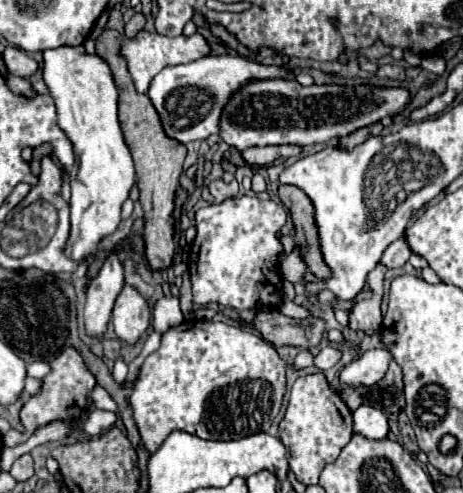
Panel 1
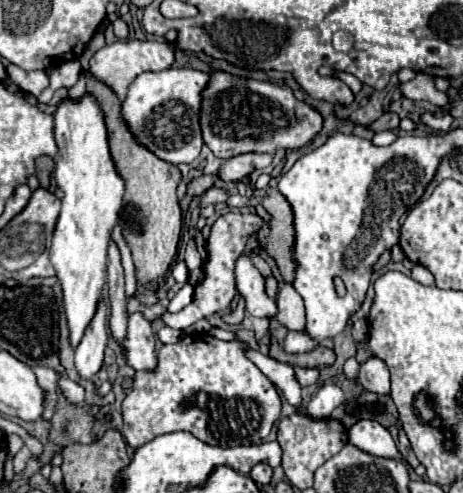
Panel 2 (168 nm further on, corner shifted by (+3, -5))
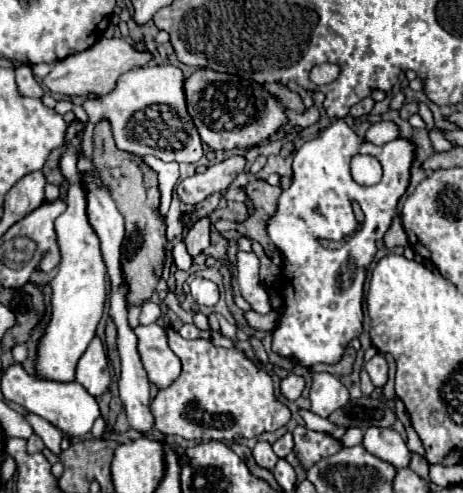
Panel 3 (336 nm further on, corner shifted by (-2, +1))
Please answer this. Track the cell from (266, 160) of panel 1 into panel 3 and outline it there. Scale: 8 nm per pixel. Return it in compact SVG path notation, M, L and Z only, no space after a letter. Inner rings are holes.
M229 156L223 162L209 166L203 174L195 174L187 178L177 188L181 202L195 206L203 202L207 196L215 192L223 192L245 170L245 162L247 162L245 156Z

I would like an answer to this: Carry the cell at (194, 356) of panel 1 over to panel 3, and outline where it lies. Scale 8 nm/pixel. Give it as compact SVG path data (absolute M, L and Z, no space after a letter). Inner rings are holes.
M177 332L169 334L169 348L179 356L183 370L169 388L161 388L151 400L149 408L155 418L153 428L161 434L201 442L235 442L239 438L275 432L289 422L291 412L275 396L271 376L243 350L221 348L205 338L185 340Z

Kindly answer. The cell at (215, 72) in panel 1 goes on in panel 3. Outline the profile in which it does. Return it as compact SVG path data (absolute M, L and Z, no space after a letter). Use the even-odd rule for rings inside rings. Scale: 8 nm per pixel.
M163 64L135 68L119 78L119 84L113 92L85 100L83 108L91 122L99 122L101 118L111 120L115 144L121 150L137 156L153 154L165 162L197 162L203 156L203 142L187 112L183 84L185 76L177 66Z

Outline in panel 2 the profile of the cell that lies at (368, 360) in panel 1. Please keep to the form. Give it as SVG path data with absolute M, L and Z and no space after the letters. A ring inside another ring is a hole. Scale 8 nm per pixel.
M368 358L362 368L358 382L364 386L368 392L376 394L390 394L390 372L386 364L380 358Z

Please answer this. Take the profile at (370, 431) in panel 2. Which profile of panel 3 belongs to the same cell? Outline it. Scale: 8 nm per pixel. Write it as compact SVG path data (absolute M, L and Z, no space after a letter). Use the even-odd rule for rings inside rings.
M379 426L367 428L363 436L363 446L377 458L395 464L397 468L409 466L411 452L405 446L405 440L393 428L379 428Z

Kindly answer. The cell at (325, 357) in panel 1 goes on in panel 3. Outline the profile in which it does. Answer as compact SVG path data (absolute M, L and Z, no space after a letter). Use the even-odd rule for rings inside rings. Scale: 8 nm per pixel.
M289 374L287 378L281 380L281 394L289 400L297 400L305 388L305 378L297 374Z

